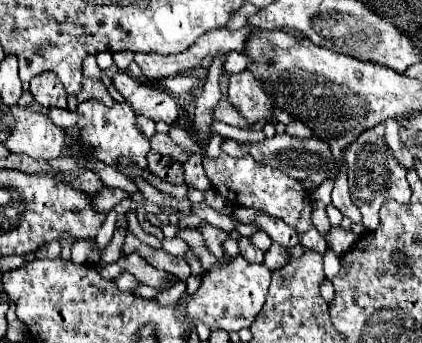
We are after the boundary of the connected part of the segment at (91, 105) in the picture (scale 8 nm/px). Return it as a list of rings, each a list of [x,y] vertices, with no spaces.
[[[91,98],[81,102],[73,112],[69,110],[61,110],[61,108],[47,108],[47,116],[51,118],[51,122],[55,122],[61,128],[71,128],[75,126],[79,130],[79,136],[83,138],[83,142],[87,142],[87,146],[91,146],[91,150],[95,150],[95,156],[105,162],[111,164],[115,162],[115,158],[127,158],[129,162],[135,162],[135,166],[139,166],[141,170],[147,168],[147,152],[149,148],[149,140],[147,136],[139,130],[137,120],[135,120],[135,112],[131,110],[131,106],[127,102],[117,102],[111,108],[103,106],[99,100]]]

